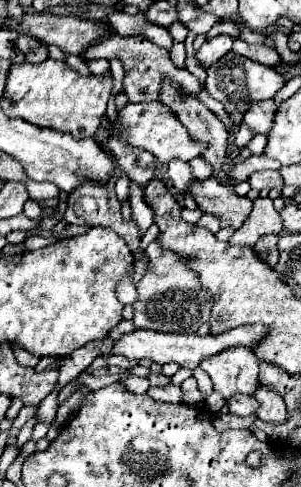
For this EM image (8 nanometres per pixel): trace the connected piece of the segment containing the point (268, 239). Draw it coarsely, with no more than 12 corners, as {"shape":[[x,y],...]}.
{"shape":[[265,236],[255,244],[257,254],[269,266],[275,266],[277,236]]}

